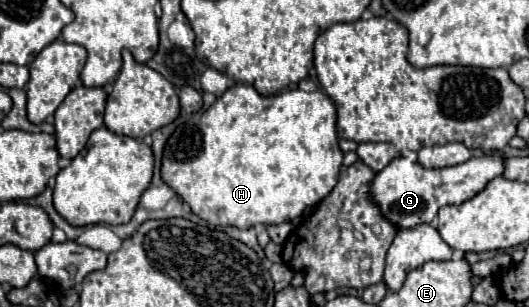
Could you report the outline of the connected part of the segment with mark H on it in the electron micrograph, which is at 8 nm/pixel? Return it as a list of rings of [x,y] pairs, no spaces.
[[[238,83],[230,87],[222,97],[214,101],[210,109],[206,109],[198,121],[184,123],[176,127],[172,137],[168,139],[164,147],[164,161],[162,161],[162,179],[190,205],[192,213],[196,213],[200,219],[212,223],[212,225],[234,225],[238,229],[248,229],[254,227],[256,223],[262,225],[280,225],[286,221],[294,221],[304,213],[304,209],[318,205],[330,191],[334,189],[334,183],[338,183],[338,175],[342,169],[342,159],[344,153],[338,147],[338,135],[336,135],[336,105],[324,91],[314,91],[306,93],[302,89],[292,89],[292,91],[282,91],[276,95],[260,95],[254,87],[246,83]]]

